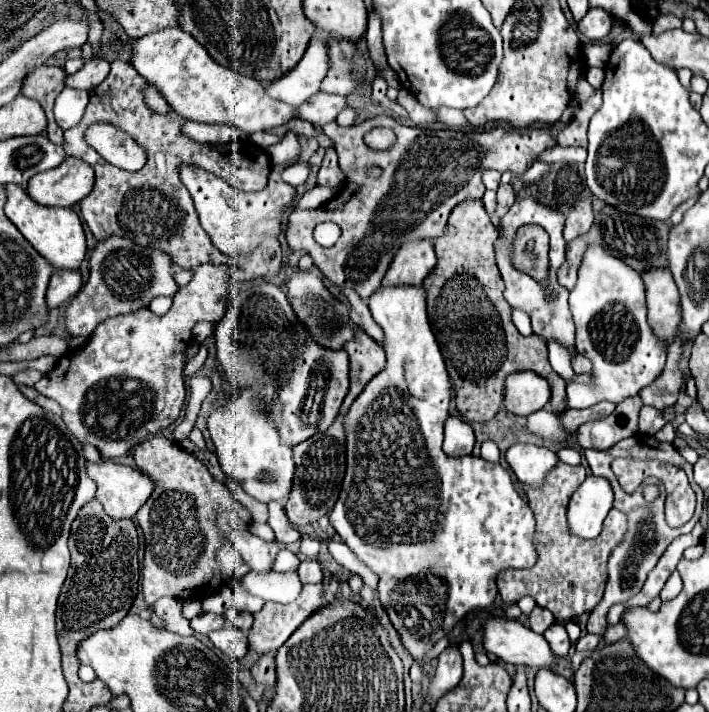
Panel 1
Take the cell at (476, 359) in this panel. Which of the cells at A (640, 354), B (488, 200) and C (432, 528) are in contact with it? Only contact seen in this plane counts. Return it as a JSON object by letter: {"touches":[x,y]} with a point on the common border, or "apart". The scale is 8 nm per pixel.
{"A":{"touches":[565,396]},"B":{"touches":[488,215]},"C":{"touches":[435,337]}}

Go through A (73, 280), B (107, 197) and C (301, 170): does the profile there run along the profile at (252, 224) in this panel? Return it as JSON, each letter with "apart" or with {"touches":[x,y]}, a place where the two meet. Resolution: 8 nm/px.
{"A":"apart","B":{"touches":[228,184]},"C":{"touches":[284,181]}}

